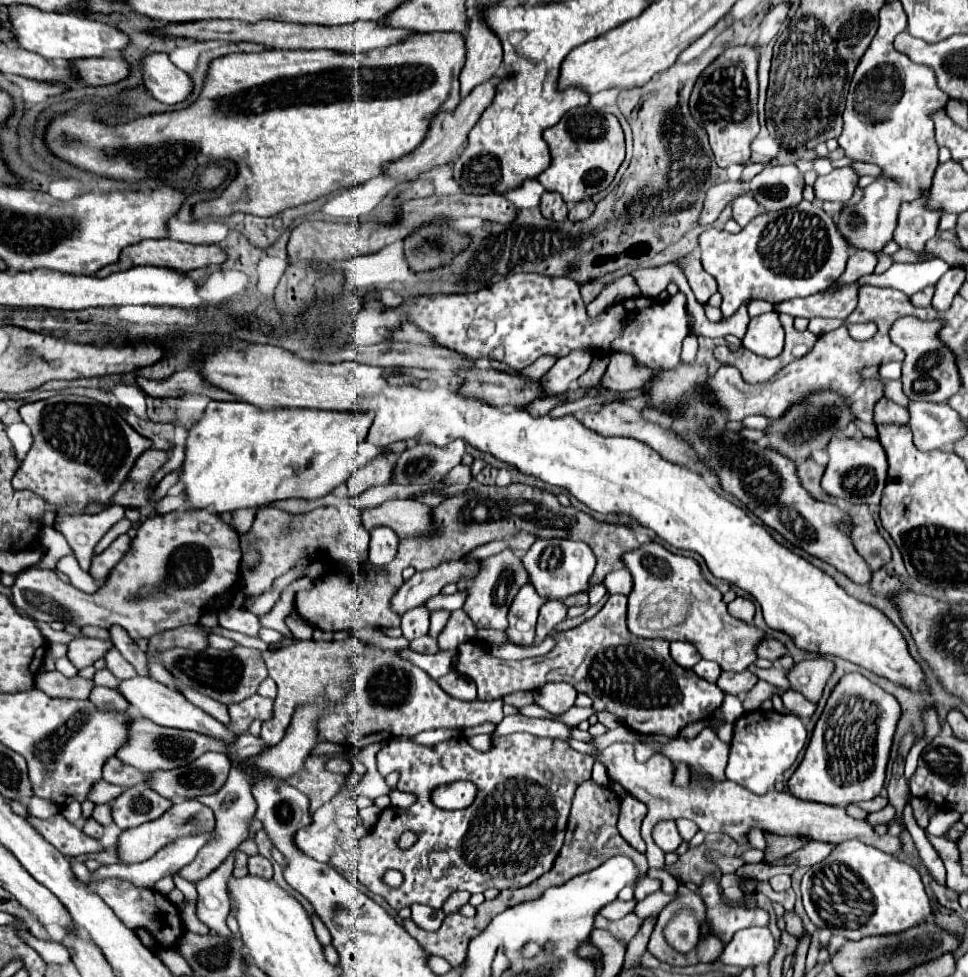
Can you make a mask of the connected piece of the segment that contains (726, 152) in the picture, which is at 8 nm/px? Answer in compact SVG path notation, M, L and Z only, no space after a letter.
M730 46L722 56L718 56L696 80L696 86L690 96L692 118L708 132L710 146L720 168L730 164L748 164L752 150L750 142L758 136L758 68L760 52L754 46Z

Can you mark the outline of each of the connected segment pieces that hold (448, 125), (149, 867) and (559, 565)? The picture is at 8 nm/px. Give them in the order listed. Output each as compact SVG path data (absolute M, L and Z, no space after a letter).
M500 76L498 78L492 78L480 86L476 86L468 98L464 98L460 102L460 106L454 110L454 112L440 112L436 114L436 118L432 118L432 124L430 124L430 132L426 136L426 140L422 142L420 148L416 148L412 154L408 154L408 158L400 158L400 162L392 162L386 170L386 174L390 176L400 176L400 174L406 174L408 180L418 180L418 176L422 172L428 172L432 170L434 166L444 166L452 160L456 160L460 148L466 144L466 138L468 138L468 132L474 128L474 124L480 120L482 112L486 110L486 106L492 102L494 94L496 94L496 84L500 82Z
M202 832L202 834L192 834L192 836L182 836L178 838L176 842L164 846L154 858L146 860L146 862L140 862L140 864L112 864L112 866L100 866L96 872L88 872L88 868L82 864L82 862L72 862L72 872L86 884L94 884L96 880L102 880L102 878L120 878L120 880L128 880L136 886L144 886L144 888L154 888L154 884L164 878L164 876L172 876L176 874L182 866L186 866L188 862L192 862L192 858L198 854L198 850L202 846L206 846L208 842L212 842L216 838L216 832Z
M538 538L532 544L532 548L522 556L522 562L524 562L524 570L528 570L530 584L536 588L540 596L556 600L556 598L568 598L582 590L588 590L592 594L594 590L588 586L588 580L594 572L596 558L584 542L560 540L560 538L554 538L554 540Z

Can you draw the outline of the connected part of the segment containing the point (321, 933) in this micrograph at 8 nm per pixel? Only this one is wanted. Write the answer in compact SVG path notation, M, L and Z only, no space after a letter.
M316 914L312 916L312 924L314 924L314 930L316 930L316 938L318 938L320 946L322 946L322 948L330 946L330 934L328 934L326 926L322 926L322 924L320 924L320 918L318 918Z

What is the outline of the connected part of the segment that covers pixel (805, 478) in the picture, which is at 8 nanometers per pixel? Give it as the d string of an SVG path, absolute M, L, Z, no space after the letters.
M808 458L806 462L802 462L798 466L798 476L802 480L802 486L812 494L812 498L822 500L822 502L836 502L832 496L828 496L822 486L820 486L820 478L824 474L824 466L816 464L812 458Z

